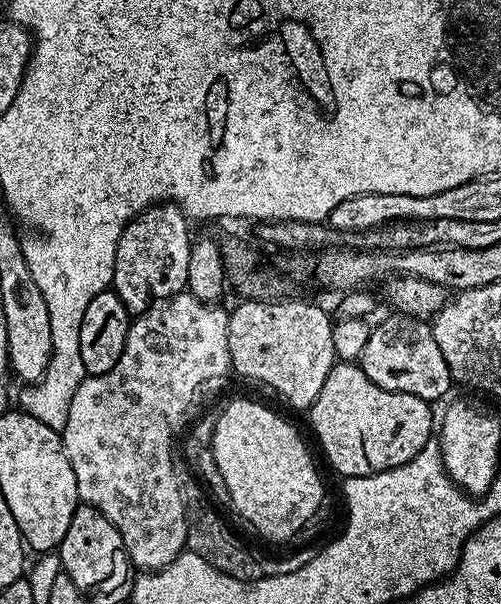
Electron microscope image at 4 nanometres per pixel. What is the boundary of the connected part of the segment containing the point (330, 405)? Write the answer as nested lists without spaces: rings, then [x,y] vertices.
[[[339,361],[329,369],[329,377],[325,377],[309,416],[332,469],[339,477],[352,479],[397,469],[397,465],[413,461],[425,444],[432,442],[431,407],[428,400],[413,397],[413,393],[381,389],[381,385],[365,377],[362,366]]]

